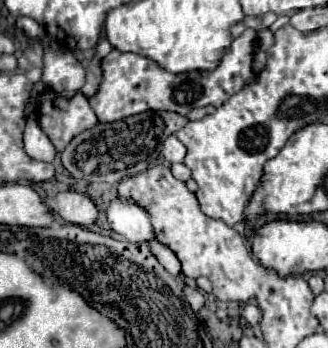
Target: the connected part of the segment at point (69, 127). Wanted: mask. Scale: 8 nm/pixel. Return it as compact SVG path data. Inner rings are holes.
M45 91L39 101L37 123L41 131L49 137L49 141L55 145L57 153L61 153L75 135L83 133L83 129L95 127L97 117L81 91L77 91L69 99L53 91Z

